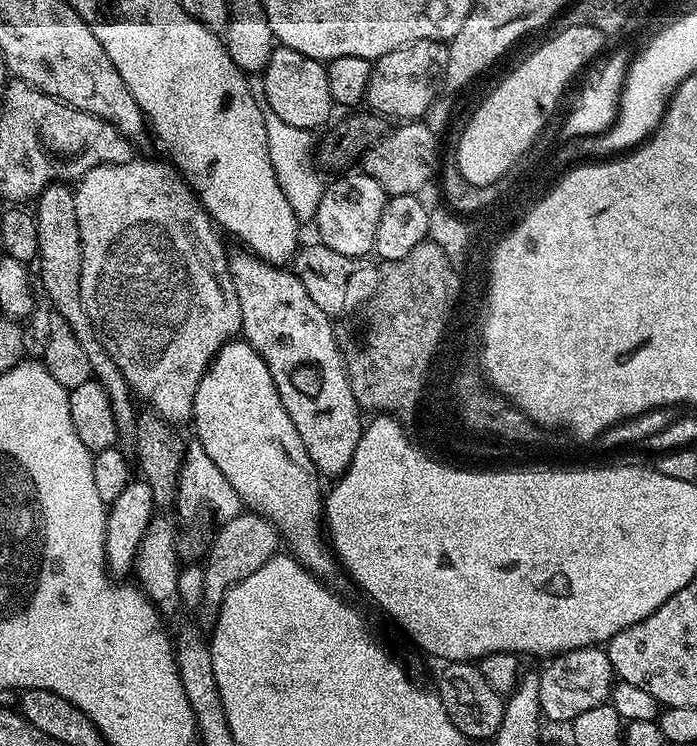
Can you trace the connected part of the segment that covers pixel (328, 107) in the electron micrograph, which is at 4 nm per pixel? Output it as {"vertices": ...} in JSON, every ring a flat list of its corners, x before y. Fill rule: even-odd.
{"vertices":[[273,47,270,62,262,73,262,100,267,111,282,118,282,121,289,123,291,127,316,130,319,124,324,124,331,118,334,111,330,82,326,82,327,73,327,67,319,60,306,58,306,54,298,54,298,50,293,48]]}

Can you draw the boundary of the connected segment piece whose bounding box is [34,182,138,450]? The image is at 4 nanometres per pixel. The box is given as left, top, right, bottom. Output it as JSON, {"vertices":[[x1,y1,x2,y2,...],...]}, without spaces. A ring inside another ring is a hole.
{"vertices":[[64,182,51,184,47,190,36,197,34,215,38,226,39,287,40,284,44,287,44,292,48,295,49,302,52,303,51,311,55,315,66,318,70,330,74,330,74,338,82,342,82,350,86,350,86,358,90,362,92,375,106,390,106,398,110,398,110,410,114,410,119,447,124,450,135,449,136,437,132,435,132,418,138,414,138,408,134,403,132,388,126,382,126,376,118,370,118,366,114,366,114,358,110,358,110,354,104,348,104,343,96,332,94,322,90,322,90,314,86,314,86,306,82,306,82,290,80,289,82,286,82,238,78,234,75,191]]}

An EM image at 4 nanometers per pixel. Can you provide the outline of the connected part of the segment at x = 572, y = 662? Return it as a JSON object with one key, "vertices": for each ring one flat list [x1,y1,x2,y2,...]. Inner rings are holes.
{"vertices":[[603,647,575,648,563,654,556,654,547,661,544,672,539,673,540,711,545,721,554,723,571,722,585,710,594,710,594,706,609,703,614,687,614,673,610,658]]}

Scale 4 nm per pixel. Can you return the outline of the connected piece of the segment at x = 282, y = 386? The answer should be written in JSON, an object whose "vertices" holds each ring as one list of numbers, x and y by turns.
{"vertices":[[247,250,239,251,229,255,228,273,234,282,234,294,238,294,243,339,260,355,262,362,266,362,266,370,270,370,270,378,274,378,278,398,282,398,282,406,286,406,286,414,290,414,290,422,294,422,294,430,298,430,298,438,302,438,306,454,310,454,317,473,324,478,338,478,350,466,360,441,362,409,351,393,348,375,342,366,333,321,318,310,314,298,306,294,306,286,302,286,295,271,268,264]]}

